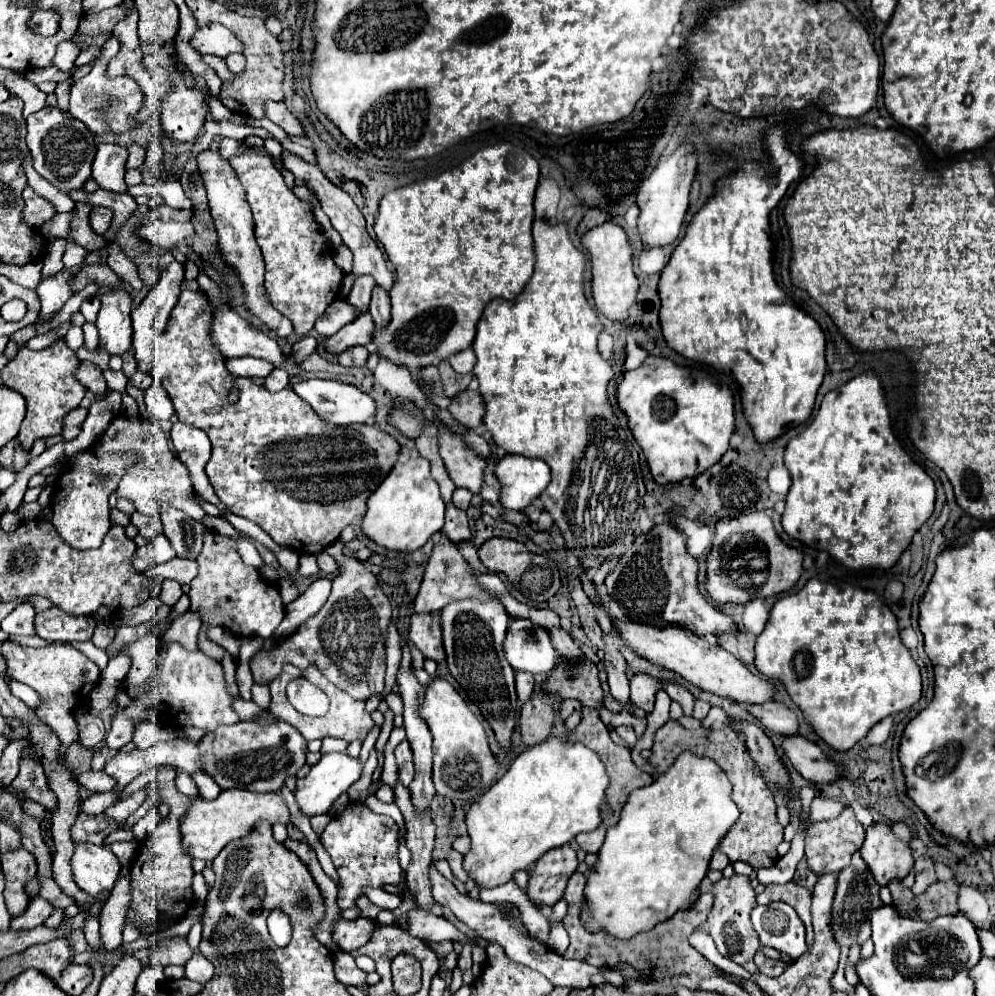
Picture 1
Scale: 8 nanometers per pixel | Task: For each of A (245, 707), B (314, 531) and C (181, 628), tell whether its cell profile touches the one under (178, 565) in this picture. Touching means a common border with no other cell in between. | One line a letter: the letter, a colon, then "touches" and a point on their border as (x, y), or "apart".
A: apart
B: apart
C: apart

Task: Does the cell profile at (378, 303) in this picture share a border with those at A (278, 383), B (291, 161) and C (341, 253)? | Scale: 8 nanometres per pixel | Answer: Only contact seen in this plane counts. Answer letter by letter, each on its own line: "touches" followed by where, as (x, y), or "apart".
A: apart
B: touches (382, 289)
C: apart

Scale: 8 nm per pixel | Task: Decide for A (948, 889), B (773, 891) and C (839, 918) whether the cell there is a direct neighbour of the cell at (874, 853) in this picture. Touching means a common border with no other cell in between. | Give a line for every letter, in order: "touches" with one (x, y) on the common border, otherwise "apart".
A: touches (892, 879)
B: apart
C: touches (869, 868)

